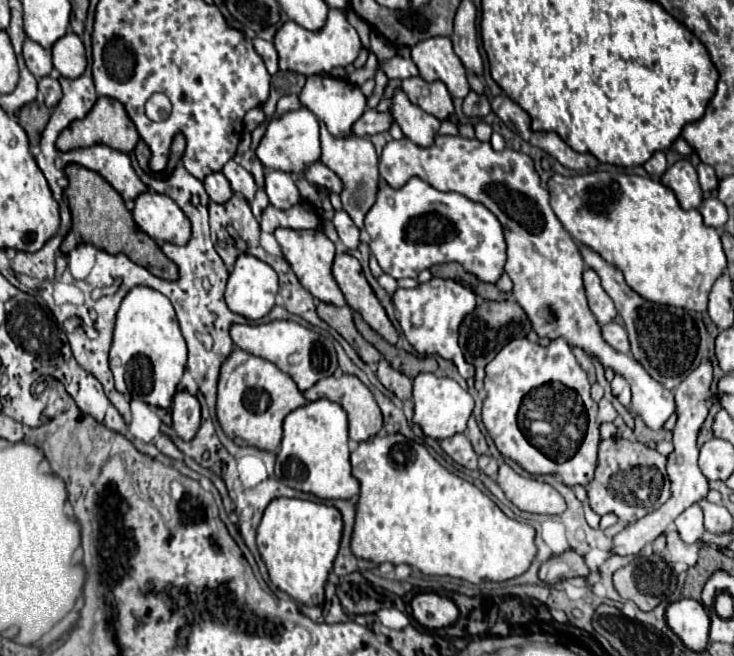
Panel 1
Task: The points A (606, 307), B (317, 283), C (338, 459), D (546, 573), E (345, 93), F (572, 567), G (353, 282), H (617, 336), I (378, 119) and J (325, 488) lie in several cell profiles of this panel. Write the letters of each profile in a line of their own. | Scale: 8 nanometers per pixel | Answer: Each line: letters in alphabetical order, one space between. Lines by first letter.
A
B
C J
D F
E
G
H
I

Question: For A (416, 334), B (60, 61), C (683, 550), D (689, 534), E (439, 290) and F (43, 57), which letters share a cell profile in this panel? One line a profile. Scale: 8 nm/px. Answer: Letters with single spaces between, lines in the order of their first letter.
A E
B
C
D
F

